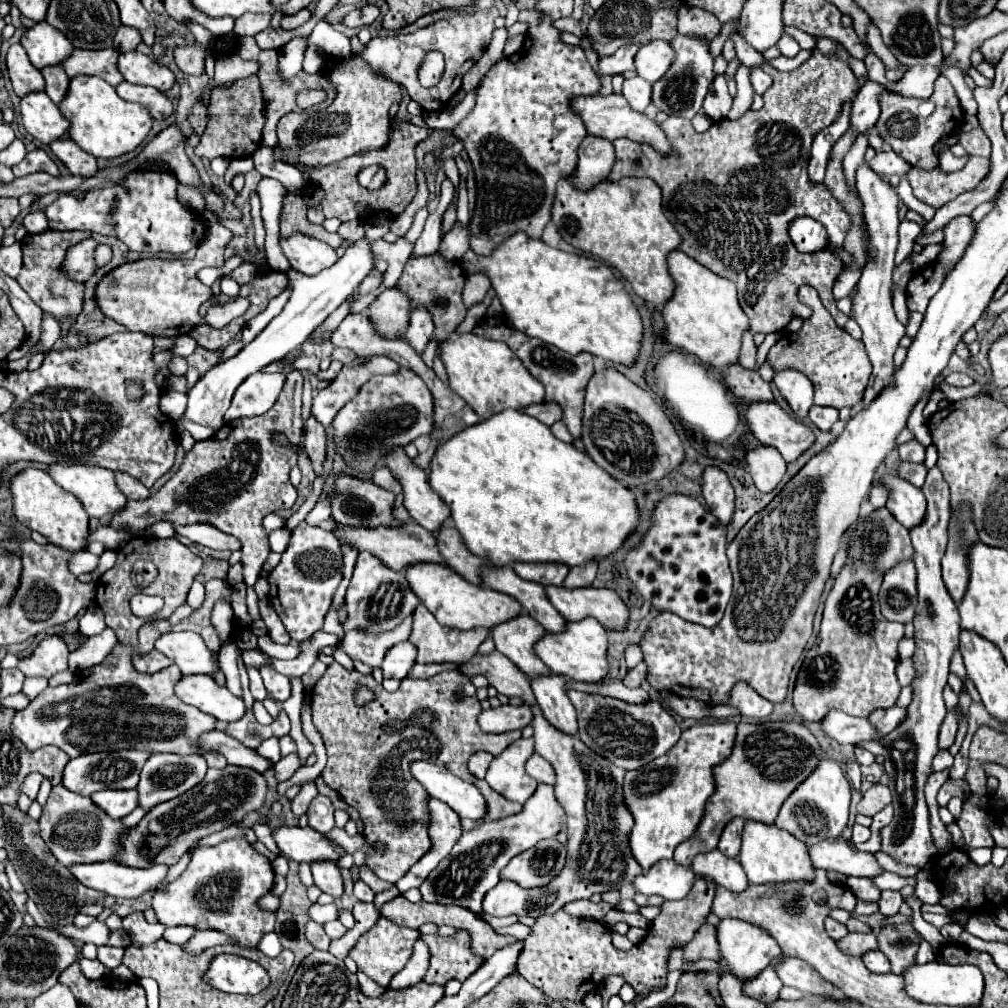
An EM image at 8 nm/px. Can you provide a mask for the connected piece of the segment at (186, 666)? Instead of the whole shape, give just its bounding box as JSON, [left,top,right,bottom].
[156,632,220,676]

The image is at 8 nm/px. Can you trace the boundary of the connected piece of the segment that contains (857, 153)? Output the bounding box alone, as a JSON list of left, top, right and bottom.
[844,134,868,196]

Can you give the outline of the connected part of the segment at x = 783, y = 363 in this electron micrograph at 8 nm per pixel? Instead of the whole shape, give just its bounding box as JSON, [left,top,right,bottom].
[768,285,872,410]

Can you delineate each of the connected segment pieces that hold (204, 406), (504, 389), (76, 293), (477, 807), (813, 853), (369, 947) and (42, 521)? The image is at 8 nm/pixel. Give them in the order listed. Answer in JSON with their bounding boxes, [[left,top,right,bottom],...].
[[184,216,392,430],[440,332,544,420],[16,230,90,318],[412,762,486,820],[810,838,884,878],[350,918,420,986],[10,468,90,552]]

